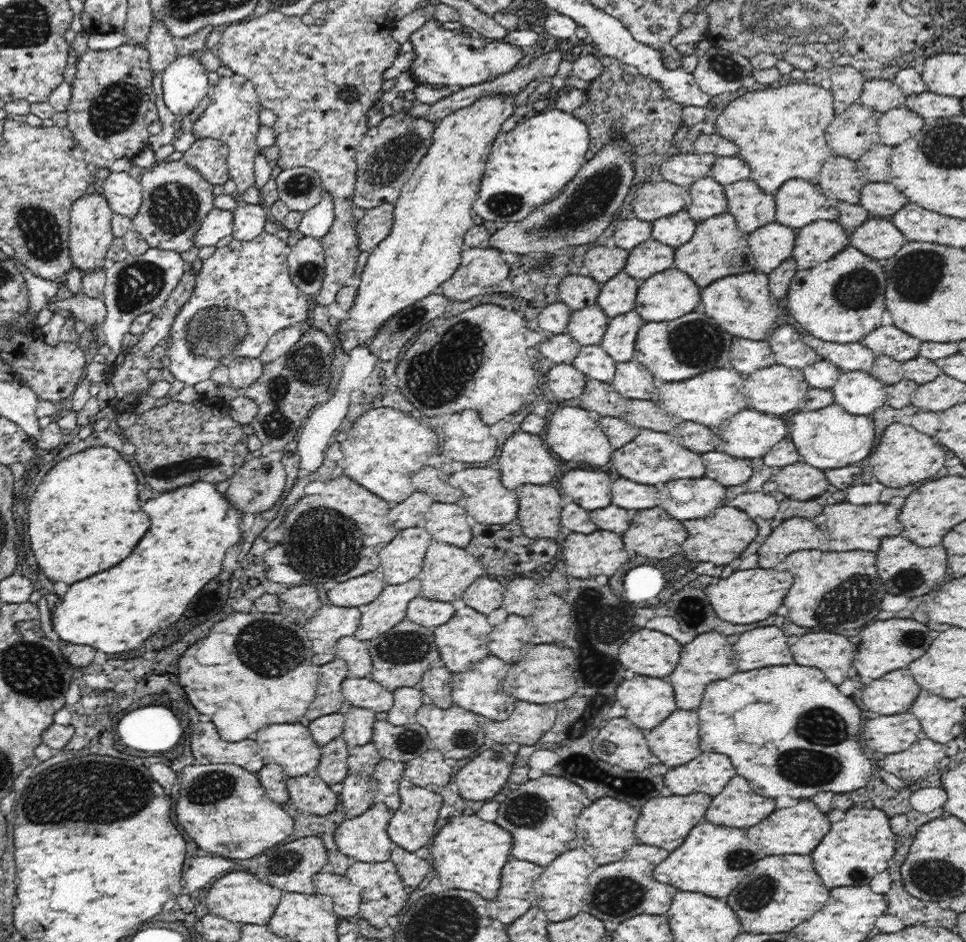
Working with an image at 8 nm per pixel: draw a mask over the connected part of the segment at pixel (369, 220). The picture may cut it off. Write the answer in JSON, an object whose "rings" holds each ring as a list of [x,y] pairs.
{"rings":[[[384,203],[365,210],[364,216],[355,226],[360,253],[370,254],[371,250],[390,234],[393,225],[393,206],[394,203]]]}

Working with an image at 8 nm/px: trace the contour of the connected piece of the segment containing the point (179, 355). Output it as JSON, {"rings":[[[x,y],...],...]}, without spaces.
{"rings":[[[262,231],[249,241],[234,239],[228,245],[217,248],[212,256],[202,261],[192,294],[182,304],[169,332],[172,346],[166,350],[166,354],[171,360],[169,370],[176,380],[182,380],[186,385],[195,385],[208,380],[212,370],[218,365],[228,366],[238,357],[259,358],[273,334],[306,321],[310,300],[292,281],[287,263],[290,251],[287,241]]]}

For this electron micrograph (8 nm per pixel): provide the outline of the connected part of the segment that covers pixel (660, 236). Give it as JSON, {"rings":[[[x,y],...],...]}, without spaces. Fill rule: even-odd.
{"rings":[[[678,211],[667,217],[653,221],[652,238],[679,247],[686,244],[695,233],[697,222],[687,213]]]}

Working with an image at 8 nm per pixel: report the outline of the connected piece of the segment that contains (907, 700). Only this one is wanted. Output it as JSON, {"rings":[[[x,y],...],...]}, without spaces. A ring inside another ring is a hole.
{"rings":[[[907,667],[893,670],[873,681],[866,681],[862,704],[866,710],[890,716],[910,710],[920,692],[920,686],[914,682],[915,678]]]}

